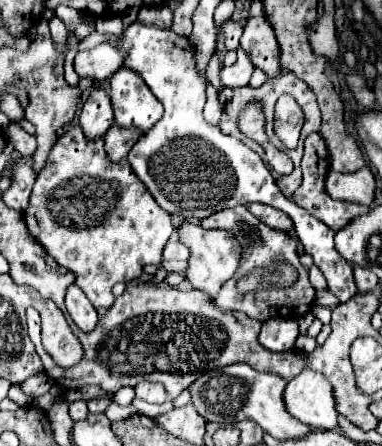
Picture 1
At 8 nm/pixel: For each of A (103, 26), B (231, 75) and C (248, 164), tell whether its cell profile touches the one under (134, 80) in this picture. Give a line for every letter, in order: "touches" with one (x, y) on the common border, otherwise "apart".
A: apart
B: apart
C: touches (152, 94)

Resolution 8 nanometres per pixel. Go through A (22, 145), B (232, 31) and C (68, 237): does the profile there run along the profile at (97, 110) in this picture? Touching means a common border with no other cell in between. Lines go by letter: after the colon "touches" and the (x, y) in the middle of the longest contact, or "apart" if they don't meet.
A: apart
B: apart
C: touches (87, 136)

